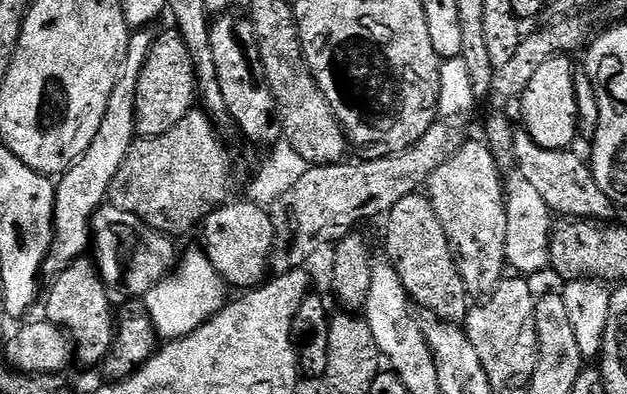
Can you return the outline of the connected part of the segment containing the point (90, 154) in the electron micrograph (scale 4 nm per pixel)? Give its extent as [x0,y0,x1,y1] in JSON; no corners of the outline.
[43,28,152,276]

